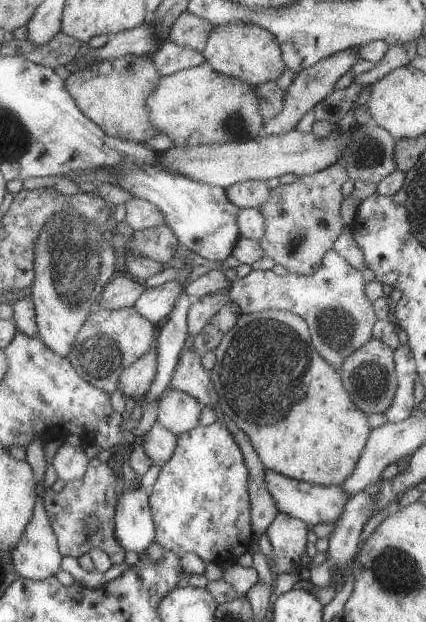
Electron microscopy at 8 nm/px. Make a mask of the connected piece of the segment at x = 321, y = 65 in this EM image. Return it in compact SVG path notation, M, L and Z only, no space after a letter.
M358 45L352 47L352 49L344 49L344 51L334 53L330 55L330 57L320 60L312 67L299 71L286 91L284 109L280 111L280 115L265 121L265 133L281 135L282 133L288 133L288 131L295 129L298 121L300 121L308 111L313 109L313 107L319 101L322 101L329 93L334 91L336 81L338 81L342 75L350 71L357 61L360 61L360 57L358 57L358 49L360 49L360 46Z

